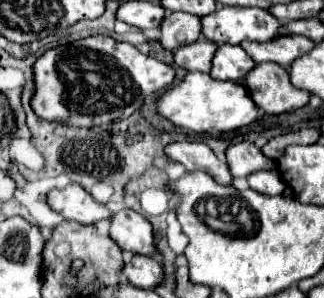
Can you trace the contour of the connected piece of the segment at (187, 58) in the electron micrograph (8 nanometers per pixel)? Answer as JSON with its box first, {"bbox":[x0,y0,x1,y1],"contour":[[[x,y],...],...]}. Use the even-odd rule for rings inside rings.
{"bbox":[174,39,216,73],"contour":[[[198,39],[192,45],[184,45],[174,51],[174,63],[186,71],[200,71],[200,73],[210,73],[212,67],[212,55],[216,51],[216,43]]]}

